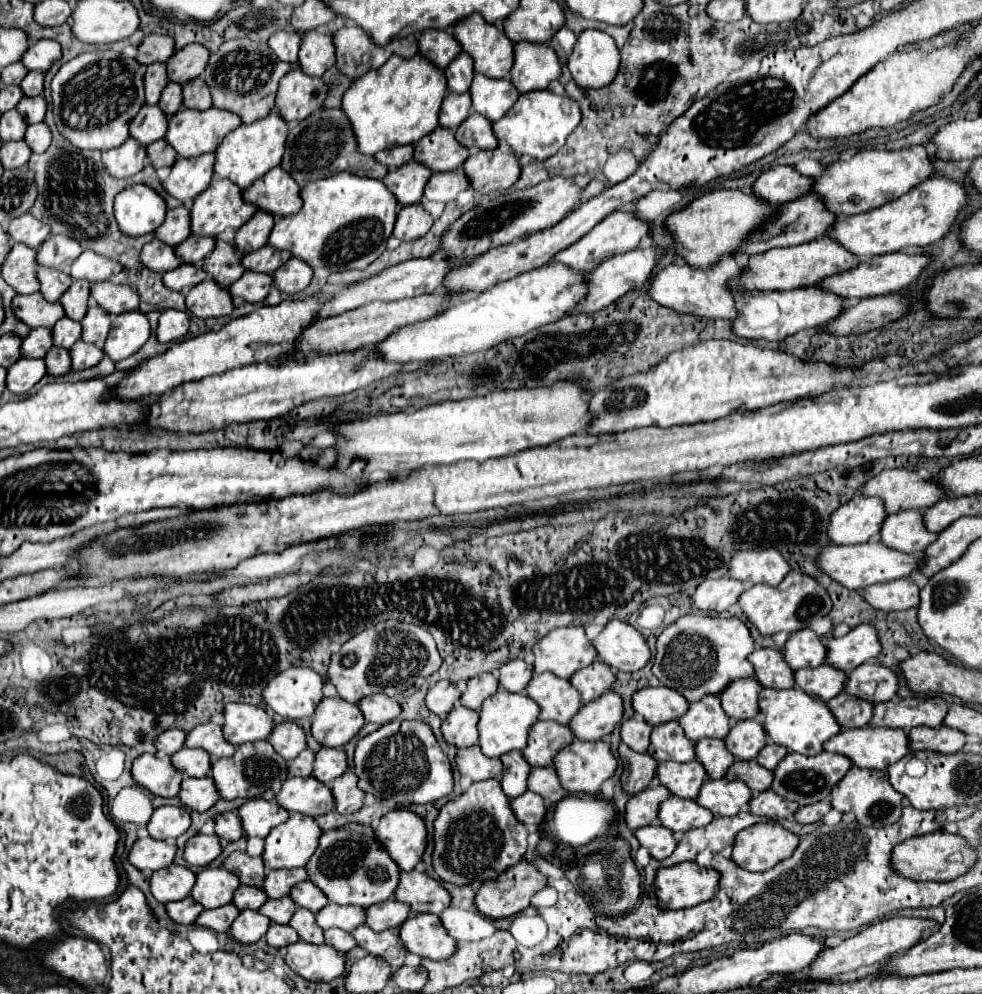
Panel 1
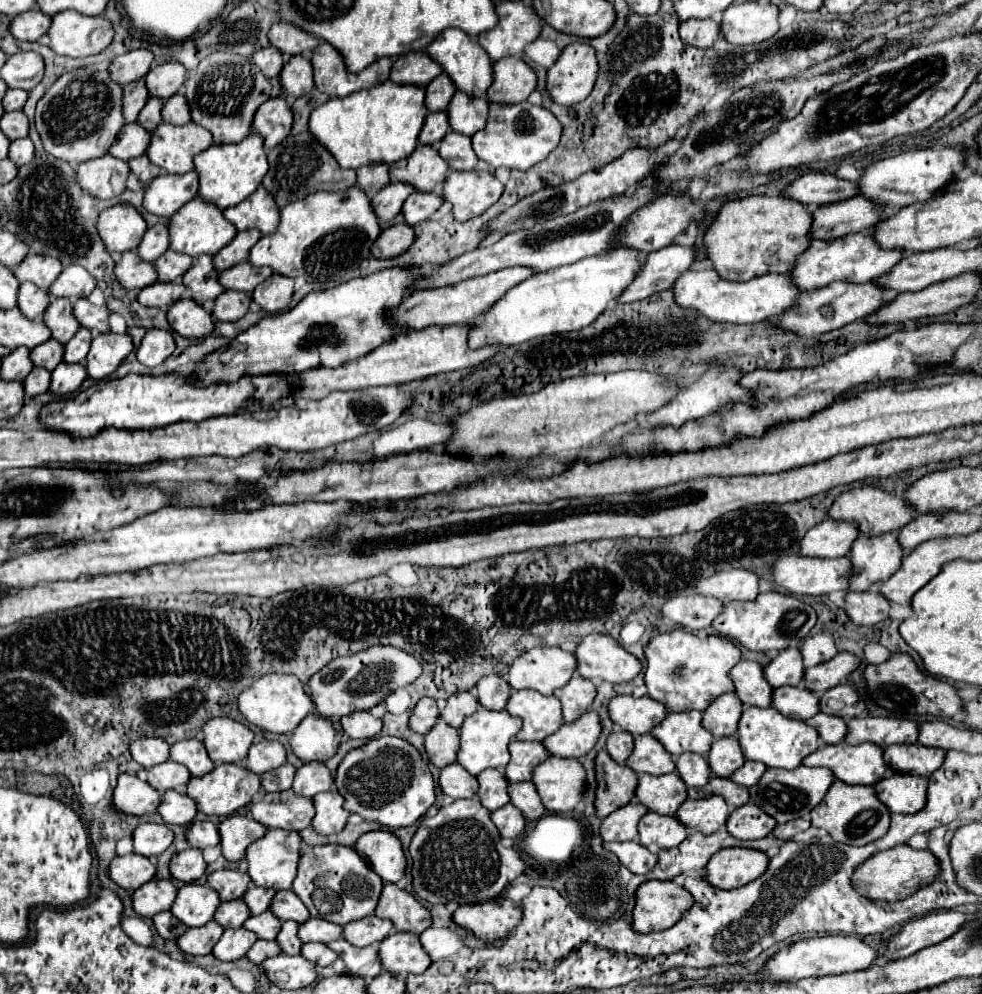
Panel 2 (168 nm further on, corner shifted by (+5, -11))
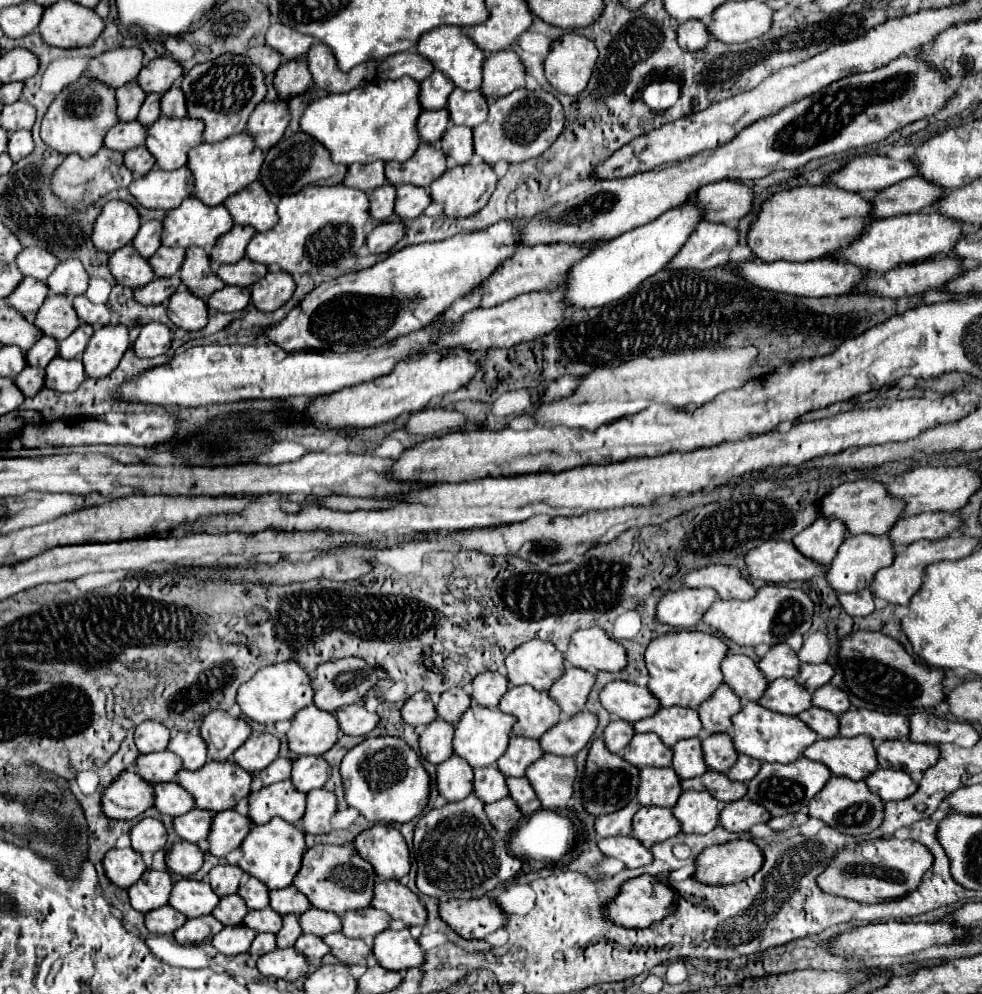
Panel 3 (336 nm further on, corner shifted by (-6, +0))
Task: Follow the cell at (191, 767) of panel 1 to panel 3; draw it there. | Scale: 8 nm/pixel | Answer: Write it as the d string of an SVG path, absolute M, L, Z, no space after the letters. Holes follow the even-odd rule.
M170 750L164 752L152 752L152 754L142 754L136 760L136 766L140 770L140 776L152 784L156 782L172 782L176 780L182 760Z

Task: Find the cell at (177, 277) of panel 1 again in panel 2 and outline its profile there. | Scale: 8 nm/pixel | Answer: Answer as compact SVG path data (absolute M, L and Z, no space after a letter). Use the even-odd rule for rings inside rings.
M153 283L139 291L137 301L143 307L157 307L157 309L169 309L185 291L181 283Z

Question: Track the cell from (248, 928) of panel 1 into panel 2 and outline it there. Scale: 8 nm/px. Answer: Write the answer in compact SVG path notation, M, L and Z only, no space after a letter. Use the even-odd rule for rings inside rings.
M239 927L239 929L225 929L225 933L221 935L219 943L213 947L213 957L217 957L219 961L237 961L239 957L243 957L251 945L257 941L257 935L253 935L251 931Z

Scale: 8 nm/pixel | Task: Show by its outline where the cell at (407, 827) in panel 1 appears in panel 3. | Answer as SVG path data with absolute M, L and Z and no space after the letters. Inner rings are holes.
M374 824L354 840L360 856L370 860L382 878L400 880L410 870L410 850L404 836L390 824Z

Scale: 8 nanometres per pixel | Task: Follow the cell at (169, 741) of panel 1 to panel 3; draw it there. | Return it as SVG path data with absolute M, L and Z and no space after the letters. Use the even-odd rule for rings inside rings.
M142 722L140 726L136 726L134 742L142 754L160 752L160 750L168 748L170 730L166 726L162 726L160 722Z

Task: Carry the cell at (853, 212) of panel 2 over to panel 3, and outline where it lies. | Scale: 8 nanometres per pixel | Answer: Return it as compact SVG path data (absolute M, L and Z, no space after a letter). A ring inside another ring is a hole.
M912 176L908 180L902 180L900 184L894 184L892 188L880 190L870 202L870 216L876 220L898 214L922 212L936 204L942 192L942 188L924 182L922 176Z

